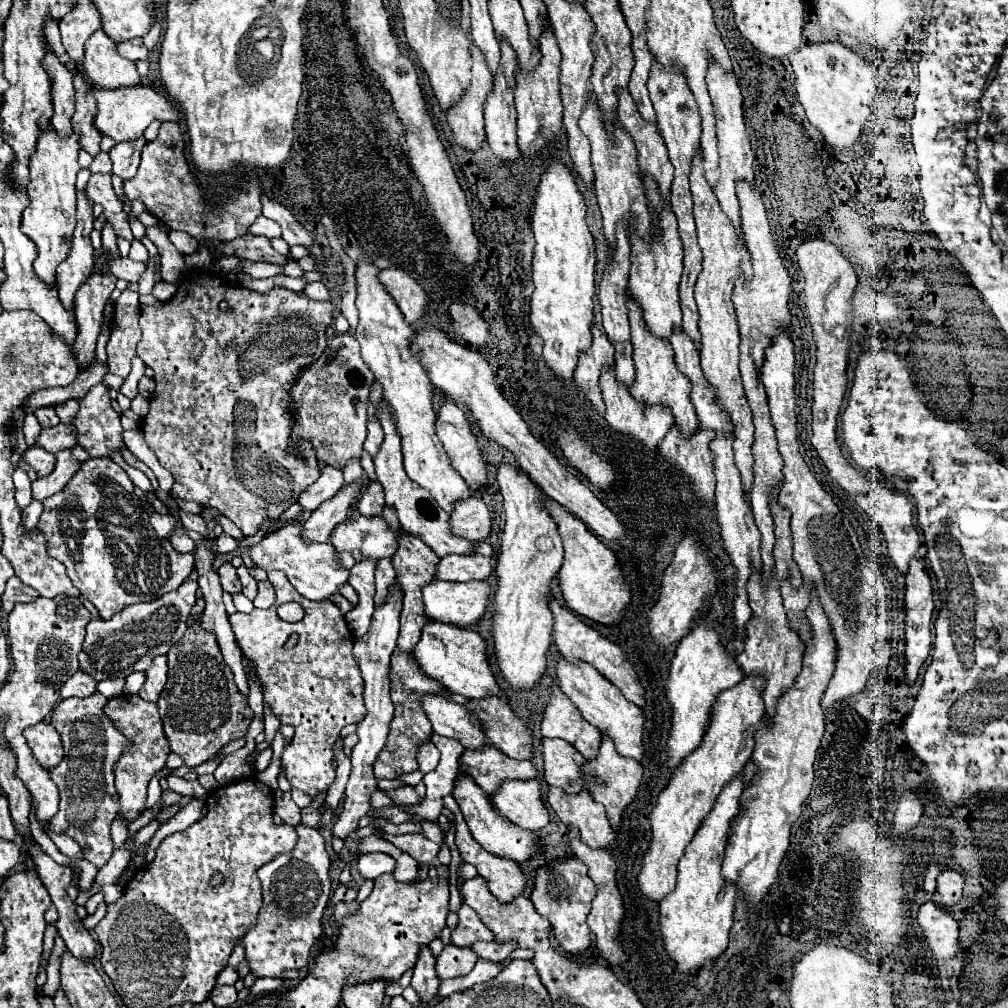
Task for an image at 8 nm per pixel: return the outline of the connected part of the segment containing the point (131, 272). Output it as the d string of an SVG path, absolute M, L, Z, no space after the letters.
M95 255L95 265L97 265L97 271L109 271L111 275L115 275L117 279L123 279L127 283L139 281L141 273L145 271L145 263L131 261L129 257L127 259L119 257L115 261L105 261L101 255Z

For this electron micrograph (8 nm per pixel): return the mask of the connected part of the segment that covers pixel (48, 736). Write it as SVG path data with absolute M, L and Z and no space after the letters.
M41 721L25 729L25 739L37 763L41 763L45 769L51 769L53 765L57 765L63 759L61 739L59 739L59 733L53 729L53 725Z

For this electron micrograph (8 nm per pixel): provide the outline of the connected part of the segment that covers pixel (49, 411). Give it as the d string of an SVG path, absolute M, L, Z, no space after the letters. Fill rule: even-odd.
M39 407L39 409L35 411L35 417L39 419L39 423L41 423L43 429L55 427L55 425L59 423L59 417L55 415L55 409L53 409L53 407Z

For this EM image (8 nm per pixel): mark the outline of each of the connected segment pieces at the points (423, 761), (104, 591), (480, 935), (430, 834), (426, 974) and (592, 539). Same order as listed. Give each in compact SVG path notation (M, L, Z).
M430 741L429 743L423 744L417 751L417 763L419 763L419 770L426 774L438 765L440 759L440 752L435 745Z
M105 457L83 461L65 489L43 501L43 513L37 529L47 541L47 553L67 567L73 585L99 609L103 619L109 619L127 605L153 601L169 591L175 591L195 567L195 553L183 555L173 549L169 539L157 537L155 529L149 525L149 515L145 513L139 497L133 493L129 475Z
M461 905L459 923L451 931L451 943L457 947L469 947L475 941L493 941L493 933L483 925L469 905Z
M425 820L421 821L420 824L423 828L423 835L425 835L425 837L439 845L442 843L443 832L439 828L439 826L437 826L433 822Z
M421 945L421 949L419 949L419 957L417 957L417 963L413 967L411 987L419 993L423 1003L431 1001L437 995L439 979L435 973L435 957L427 945Z
M545 499L545 507L549 515L557 521L557 529L565 547L565 559L559 569L559 587L561 587L565 605L571 611L591 621L605 623L605 625L619 623L623 617L623 609L629 605L631 595L629 595L629 587L623 581L621 569L617 567L617 559L613 551L607 549L595 535L591 535L589 529L583 525L583 521L573 517L559 503Z

